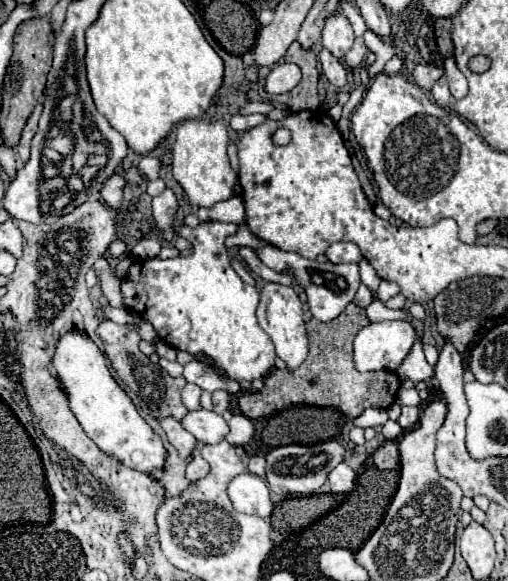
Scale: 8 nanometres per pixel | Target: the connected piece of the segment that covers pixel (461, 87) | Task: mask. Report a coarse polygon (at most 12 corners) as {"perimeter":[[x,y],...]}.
{"perimeter":[[452,57],[444,61],[452,97],[466,97],[468,81]]}

